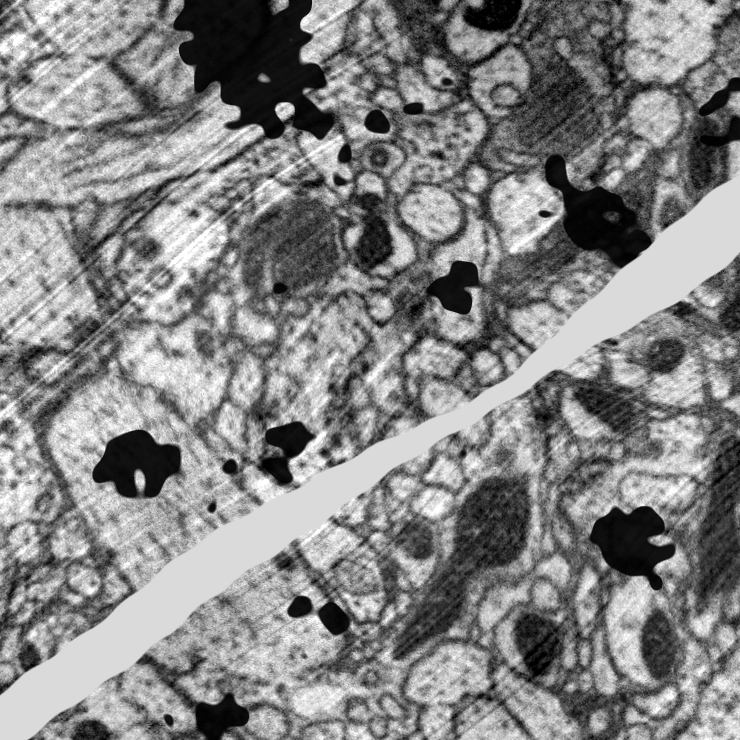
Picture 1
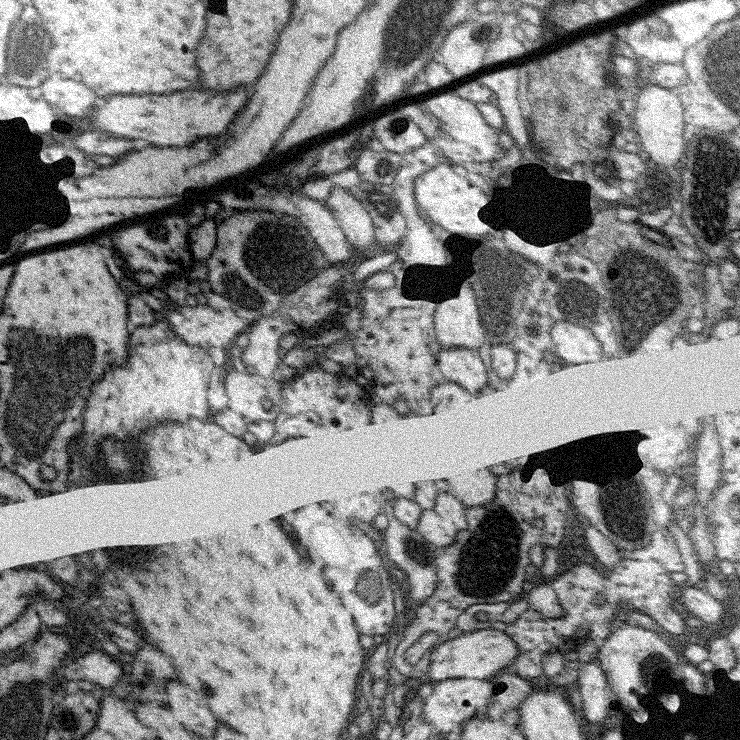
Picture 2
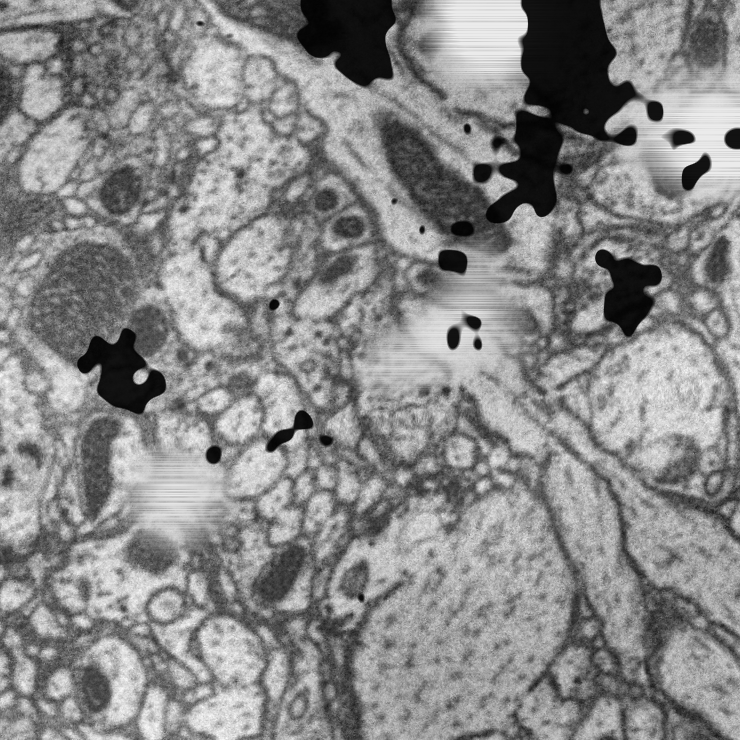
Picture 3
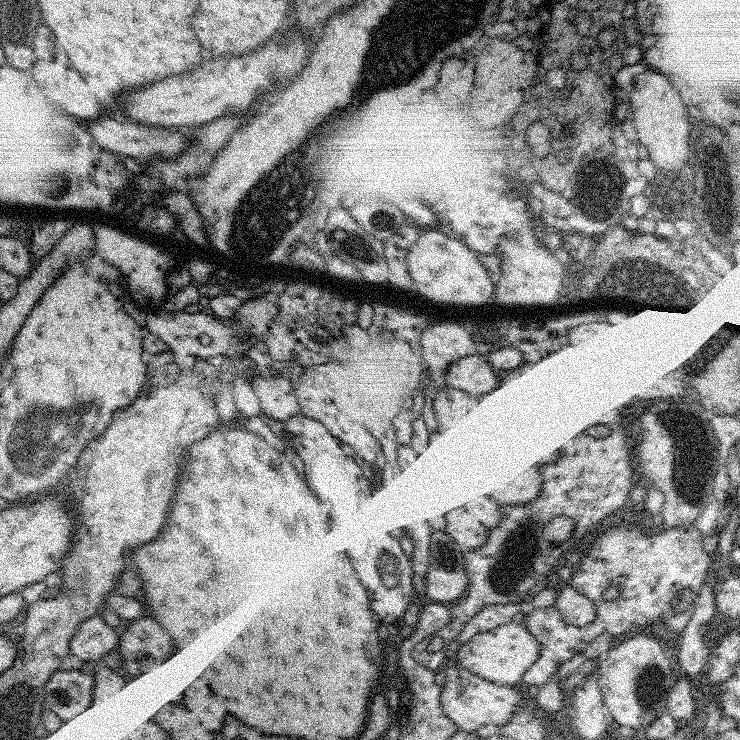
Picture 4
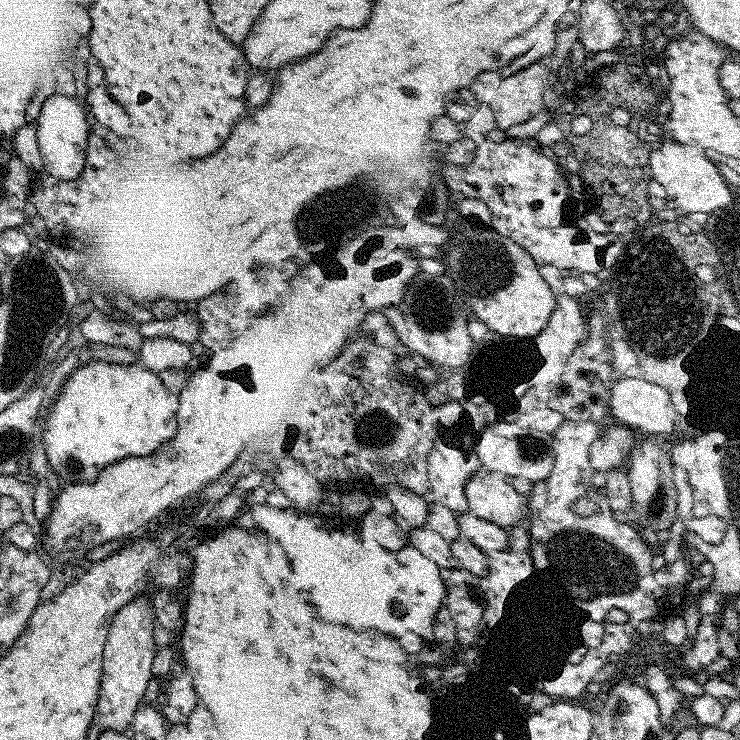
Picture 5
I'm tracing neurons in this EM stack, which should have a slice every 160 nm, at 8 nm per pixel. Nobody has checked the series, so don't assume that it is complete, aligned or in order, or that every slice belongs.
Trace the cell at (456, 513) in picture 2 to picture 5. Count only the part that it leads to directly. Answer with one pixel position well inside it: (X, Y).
(488, 537)

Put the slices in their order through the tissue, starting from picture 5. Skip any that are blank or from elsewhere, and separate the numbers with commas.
5, 3, 4, 2, 1

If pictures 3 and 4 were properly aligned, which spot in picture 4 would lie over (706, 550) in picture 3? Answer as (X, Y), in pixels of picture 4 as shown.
(13, 536)

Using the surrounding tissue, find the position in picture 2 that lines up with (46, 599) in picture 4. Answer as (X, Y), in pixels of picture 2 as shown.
(62, 632)

